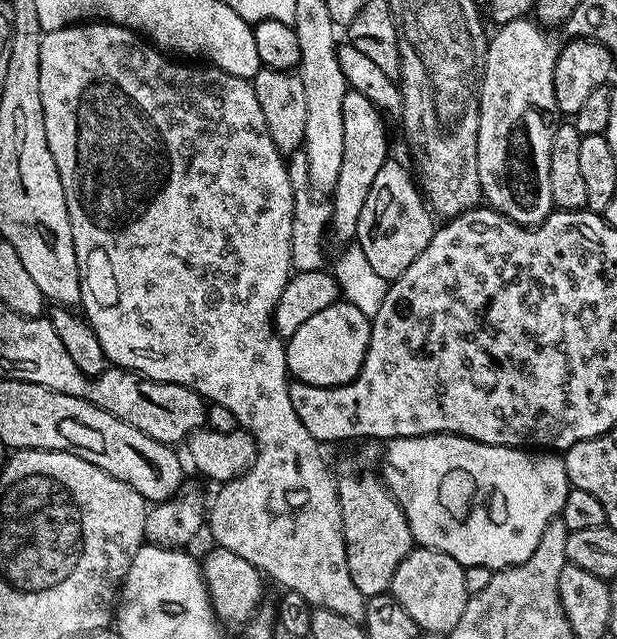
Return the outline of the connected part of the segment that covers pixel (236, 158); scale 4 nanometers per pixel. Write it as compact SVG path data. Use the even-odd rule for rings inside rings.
M75 23L66 26L64 29L57 29L51 33L43 33L40 43L40 103L44 107L44 131L48 139L48 147L52 151L52 159L56 159L56 171L60 171L60 183L64 183L64 199L68 203L68 215L72 223L72 239L76 247L76 259L78 260L78 274L82 280L82 304L85 320L90 322L94 334L100 339L100 345L104 348L106 360L109 364L117 368L127 369L130 372L139 373L143 377L148 377L153 381L176 383L177 386L188 387L190 390L200 394L207 402L227 407L236 415L239 426L247 429L254 437L254 442L258 448L256 459L250 465L247 473L242 473L236 479L227 481L217 486L218 494L208 505L208 533L214 536L213 544L219 549L233 551L235 555L240 555L240 559L248 559L252 567L256 567L259 573L270 577L276 584L282 585L285 591L296 591L296 595L304 595L304 599L314 609L327 609L336 611L336 615L344 615L344 619L352 619L361 622L364 619L366 610L366 597L358 588L356 583L352 583L352 575L348 575L348 559L346 558L346 548L344 547L344 531L342 530L342 512L338 502L338 486L335 474L330 474L330 469L326 466L326 461L322 458L323 446L312 435L308 435L308 427L300 423L296 416L296 410L292 407L292 399L288 399L288 370L286 367L286 347L283 338L279 337L274 331L274 308L284 291L284 287L289 283L292 276L290 267L290 248L292 247L292 211L294 210L294 196L292 195L292 183L290 182L290 171L287 158L272 143L272 135L268 135L268 123L264 123L264 111L260 111L260 99L256 99L256 91L253 84L245 77L228 75L222 69L213 67L203 67L198 63L186 63L190 65L173 65L169 61L171 58L165 52L159 51L153 44L144 43L143 38L132 29L125 29L122 25L112 25L109 23Z

